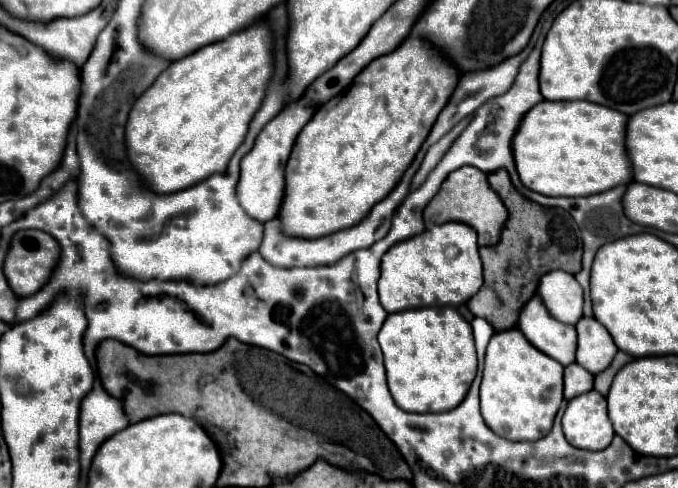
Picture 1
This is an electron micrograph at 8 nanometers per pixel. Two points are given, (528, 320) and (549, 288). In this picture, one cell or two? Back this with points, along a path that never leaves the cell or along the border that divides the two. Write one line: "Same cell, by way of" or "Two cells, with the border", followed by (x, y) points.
Two cells, with the border (537, 293), (540, 295), (542, 302), (545, 302), (544, 306), (548, 308), (550, 314), (556, 320), (575, 325)

